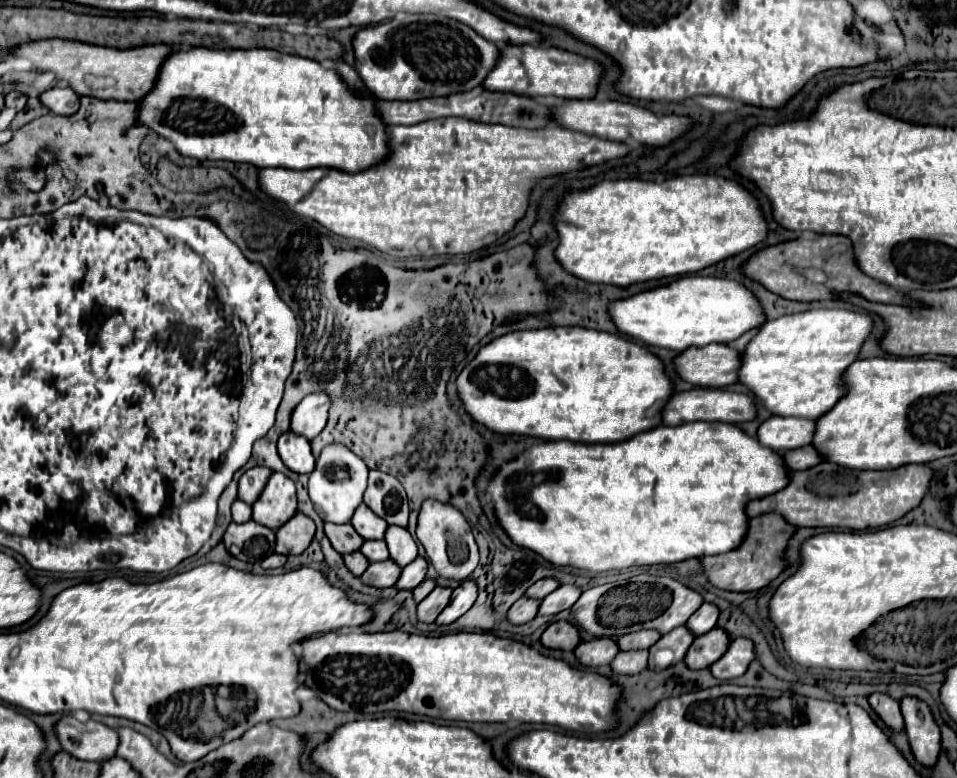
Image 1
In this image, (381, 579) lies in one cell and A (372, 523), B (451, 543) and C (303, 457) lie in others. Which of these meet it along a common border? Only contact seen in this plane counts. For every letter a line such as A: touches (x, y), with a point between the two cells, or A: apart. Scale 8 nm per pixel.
A: apart
B: apart
C: apart

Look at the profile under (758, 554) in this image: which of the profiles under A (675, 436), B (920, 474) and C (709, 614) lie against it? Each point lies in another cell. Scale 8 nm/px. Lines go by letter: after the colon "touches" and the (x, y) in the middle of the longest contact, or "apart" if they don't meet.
A: touches (735, 547)
B: touches (776, 513)
C: apart

